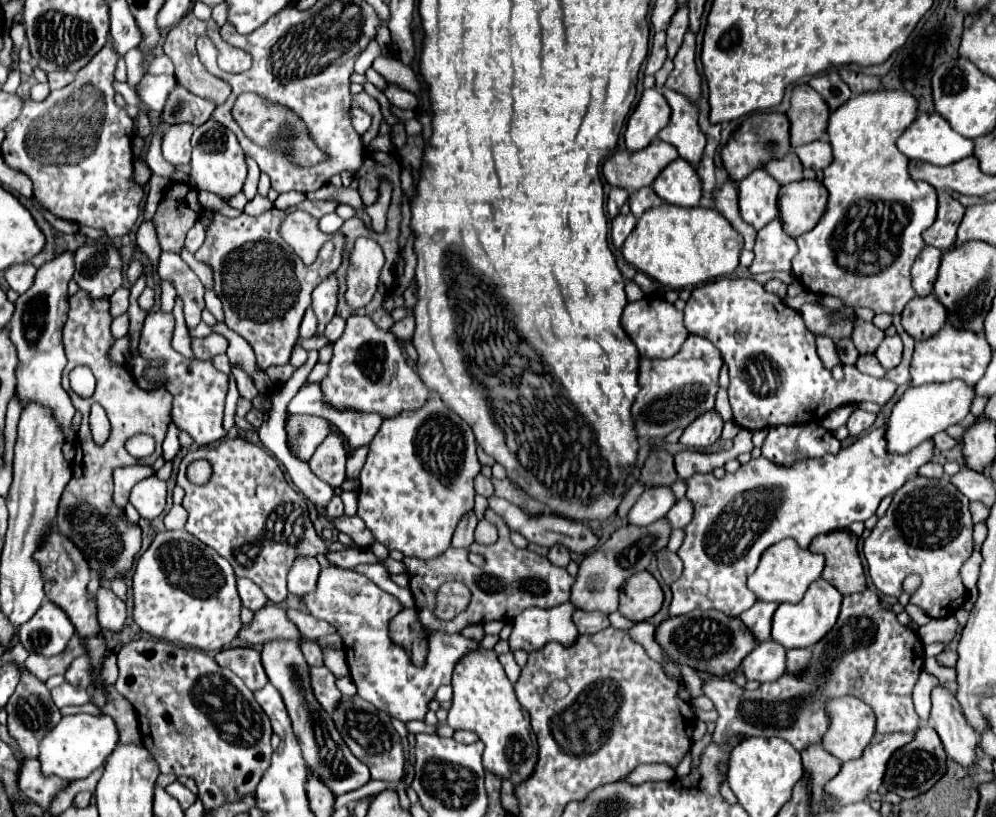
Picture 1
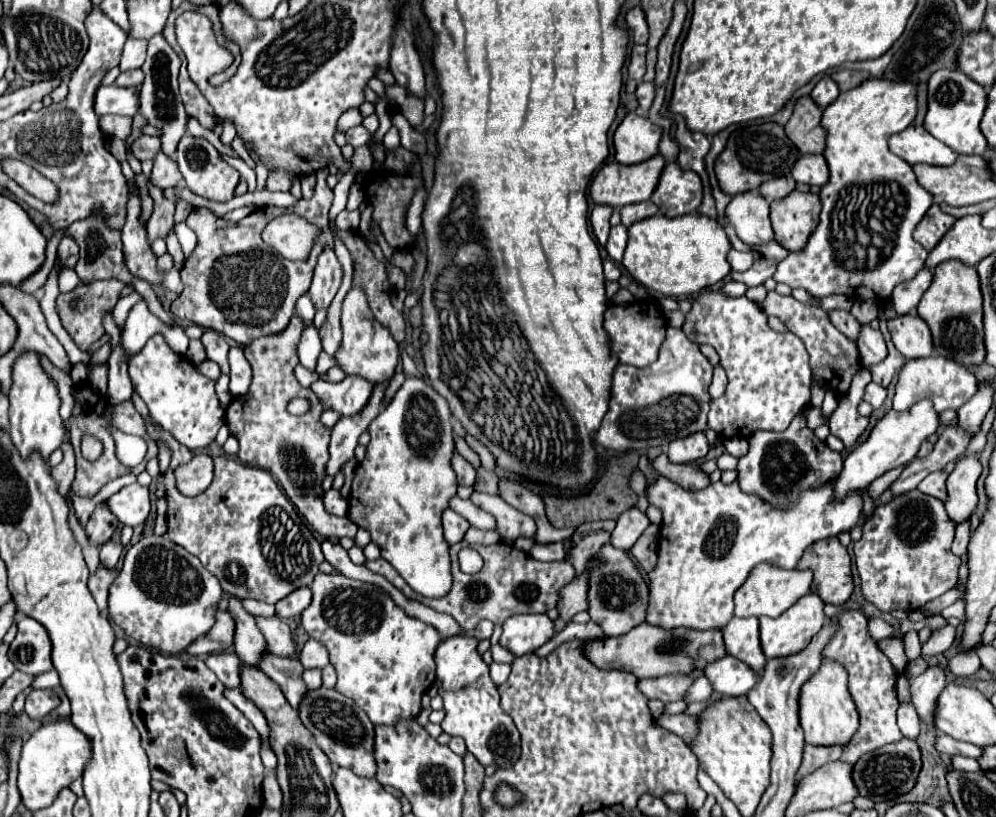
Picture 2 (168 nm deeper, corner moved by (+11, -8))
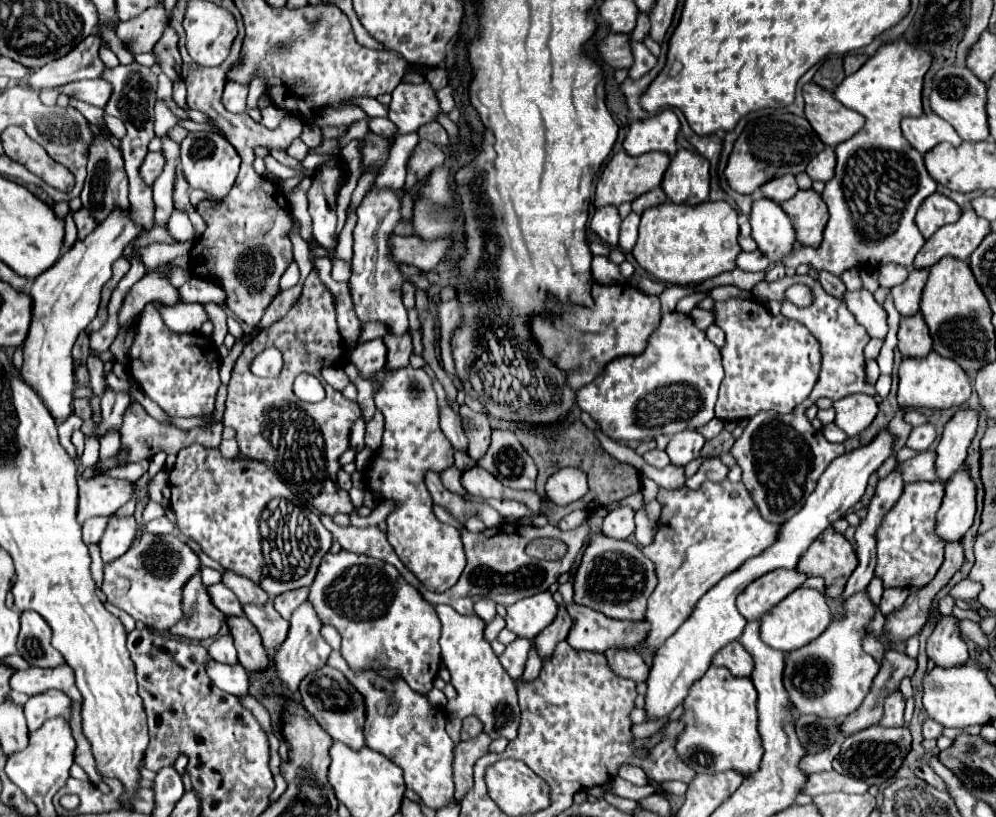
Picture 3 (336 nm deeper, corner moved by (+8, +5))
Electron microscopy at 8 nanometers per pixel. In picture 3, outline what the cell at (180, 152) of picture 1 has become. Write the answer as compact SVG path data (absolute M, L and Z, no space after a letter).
M160 151L148 153L144 157L144 163L140 165L140 175L142 175L142 179L144 179L144 183L148 187L152 187L152 183L156 181L156 177L162 173L162 167L164 167L164 157L162 157Z

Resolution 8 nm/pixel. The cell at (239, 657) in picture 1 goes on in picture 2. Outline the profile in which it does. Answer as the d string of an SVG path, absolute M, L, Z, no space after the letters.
M211 654L205 664L209 666L211 672L215 672L215 676L223 682L225 688L239 688L241 686L241 660L237 658L237 654Z

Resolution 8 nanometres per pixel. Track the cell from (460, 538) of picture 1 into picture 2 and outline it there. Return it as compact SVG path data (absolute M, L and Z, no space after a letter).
M447 508L447 510L443 512L441 518L443 518L445 540L447 540L449 544L457 544L457 542L461 542L463 536L465 536L465 532L469 530L469 522L467 522L463 516L459 516L457 512L453 512L451 508Z

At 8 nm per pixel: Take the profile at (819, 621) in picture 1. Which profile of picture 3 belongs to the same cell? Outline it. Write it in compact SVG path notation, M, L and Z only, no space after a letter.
M798 587L782 603L778 603L768 615L764 615L764 621L760 623L760 639L782 653L790 653L820 637L830 623L832 623L832 615L826 605L826 597L816 589Z

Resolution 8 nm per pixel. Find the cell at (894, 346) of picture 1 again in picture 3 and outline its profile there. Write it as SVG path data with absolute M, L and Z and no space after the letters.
M862 287L858 291L846 291L844 305L856 317L856 321L866 327L870 337L880 337L880 339L886 337L888 333L886 311L880 303L876 303L876 299L868 289Z

